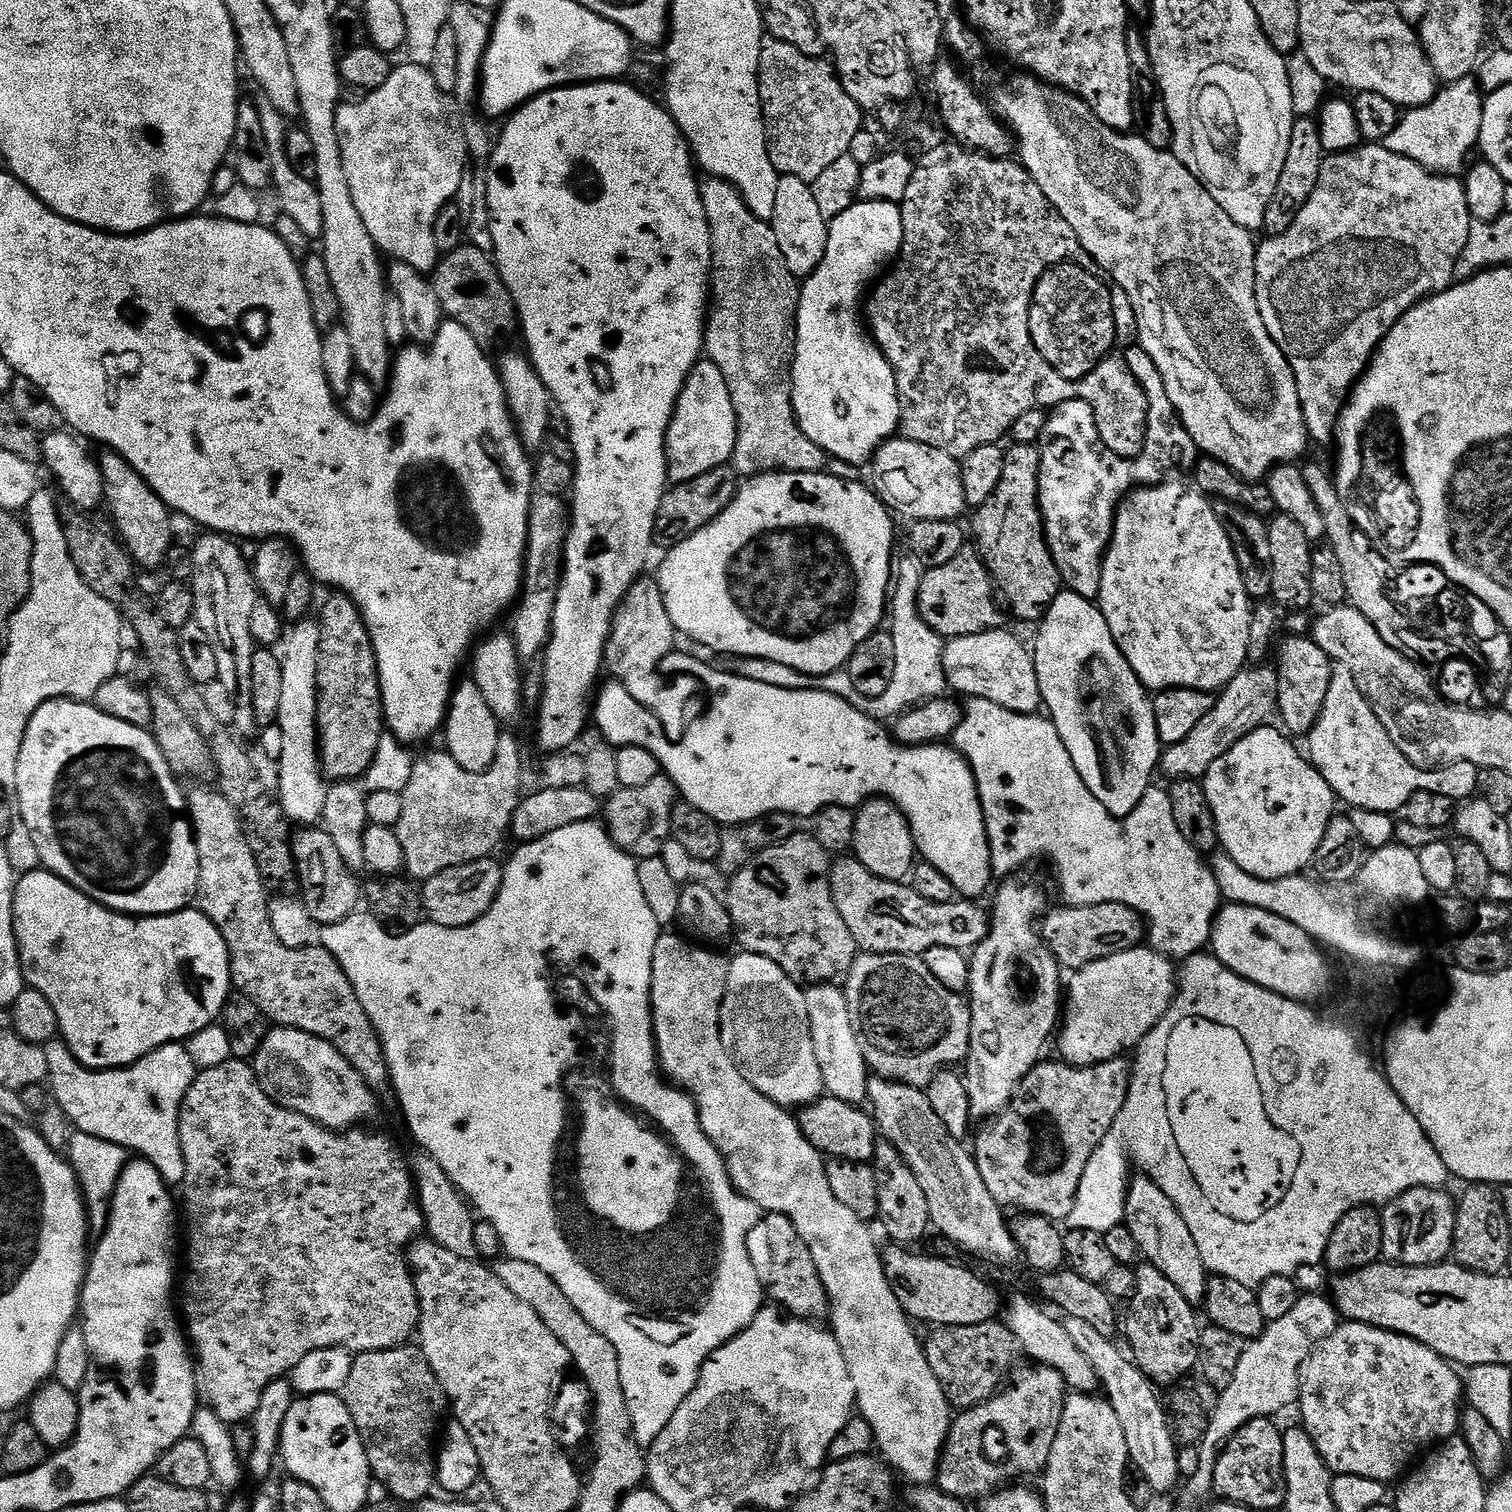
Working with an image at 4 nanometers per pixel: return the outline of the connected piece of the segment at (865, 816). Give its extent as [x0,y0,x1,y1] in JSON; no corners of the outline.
[851,798,918,882]

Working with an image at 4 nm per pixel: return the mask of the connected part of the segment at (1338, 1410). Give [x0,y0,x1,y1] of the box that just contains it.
[1299,1322,1466,1481]

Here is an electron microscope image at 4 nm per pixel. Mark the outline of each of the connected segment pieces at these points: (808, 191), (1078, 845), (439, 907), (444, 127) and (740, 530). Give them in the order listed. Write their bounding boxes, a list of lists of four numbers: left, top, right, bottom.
[[770,176,829,278],[950,698,1222,962],[422,858,504,928],[336,62,470,274],[658,470,896,676]]

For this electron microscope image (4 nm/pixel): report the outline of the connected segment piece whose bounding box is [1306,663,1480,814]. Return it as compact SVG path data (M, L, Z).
M1338 663L1332 665L1332 677L1330 678L1330 690L1326 690L1326 702L1322 702L1322 714L1318 714L1316 724L1312 731L1307 733L1308 748L1306 755L1312 761L1312 765L1320 771L1322 778L1331 786L1332 793L1341 801L1344 800L1352 808L1361 808L1362 810L1378 810L1389 814L1399 813L1406 802L1419 792L1433 792L1442 794L1446 798L1457 802L1463 802L1467 796L1476 796L1478 776L1480 769L1475 768L1470 762L1457 762L1441 767L1439 770L1429 770L1428 768L1419 768L1414 766L1394 746L1390 734L1386 734L1386 726L1378 722L1374 710L1366 702L1362 690L1358 690L1358 682L1354 682L1354 674L1350 674L1347 666Z

